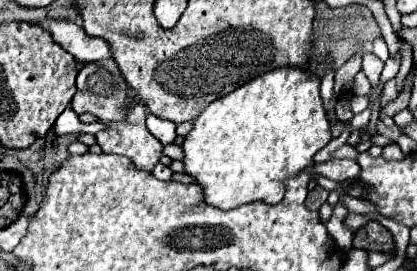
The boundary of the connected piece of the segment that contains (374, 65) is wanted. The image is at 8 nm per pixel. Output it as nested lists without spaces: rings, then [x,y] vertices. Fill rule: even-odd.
[[[365,53],[362,57],[362,71],[369,79],[372,86],[380,83],[381,68],[384,67],[384,63],[373,53]]]

